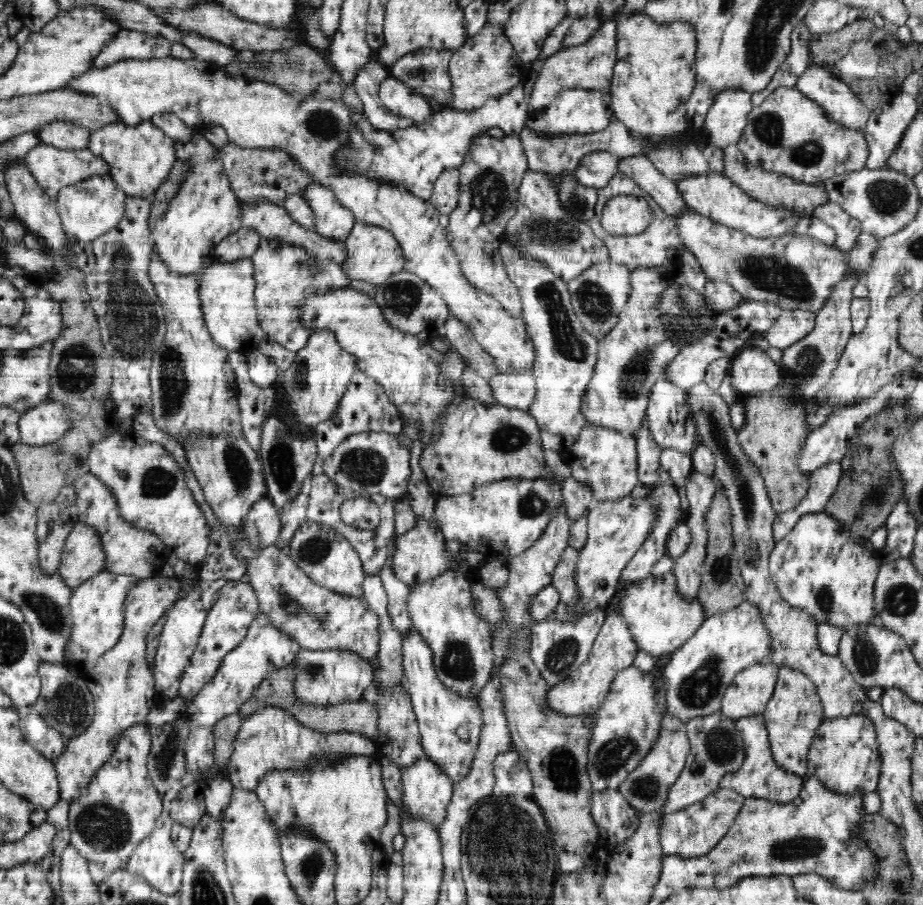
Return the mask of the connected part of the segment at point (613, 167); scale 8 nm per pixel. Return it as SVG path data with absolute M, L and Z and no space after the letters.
M594 151L581 158L573 176L578 183L598 189L604 188L618 171L616 156L606 151Z

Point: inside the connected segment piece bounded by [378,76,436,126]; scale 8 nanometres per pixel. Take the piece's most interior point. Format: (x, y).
(402, 101)

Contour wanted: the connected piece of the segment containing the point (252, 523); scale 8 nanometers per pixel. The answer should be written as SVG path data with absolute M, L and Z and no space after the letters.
M268 497L257 500L248 511L243 522L243 534L256 549L274 546L281 531L278 508Z

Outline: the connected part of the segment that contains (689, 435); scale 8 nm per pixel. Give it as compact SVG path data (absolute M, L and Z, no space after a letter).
M666 379L658 380L651 388L645 417L648 429L661 449L672 448L683 454L692 454L698 436L687 390Z

